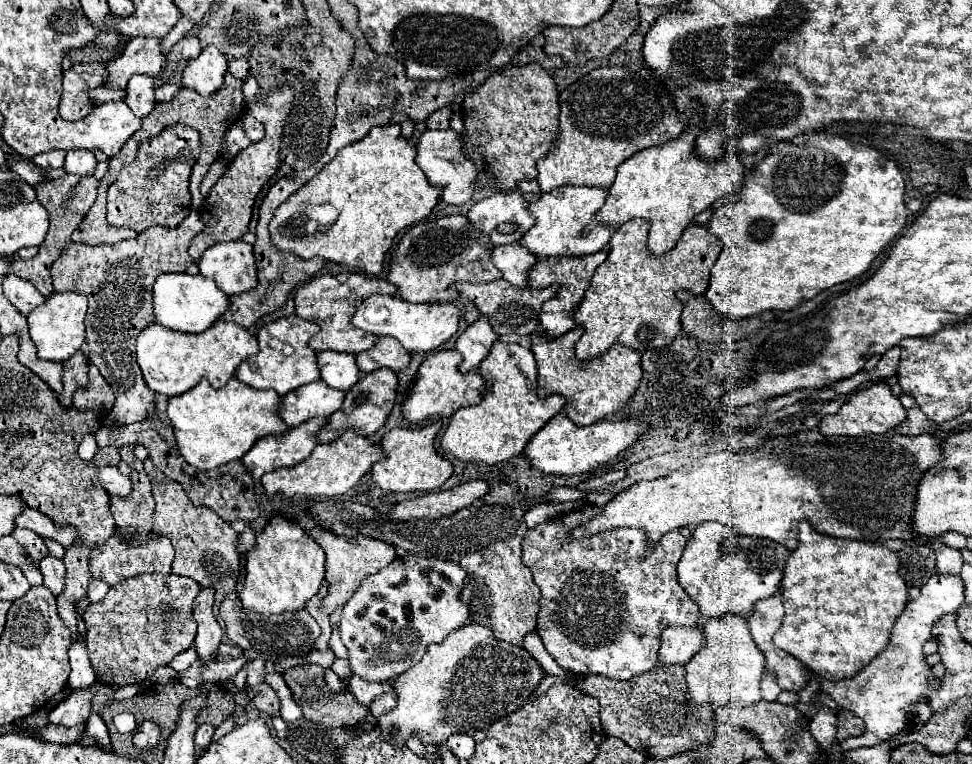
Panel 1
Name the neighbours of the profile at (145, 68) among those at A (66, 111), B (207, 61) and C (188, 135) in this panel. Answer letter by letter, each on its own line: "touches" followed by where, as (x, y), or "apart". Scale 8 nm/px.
A: touches (105, 74)
B: apart
C: apart

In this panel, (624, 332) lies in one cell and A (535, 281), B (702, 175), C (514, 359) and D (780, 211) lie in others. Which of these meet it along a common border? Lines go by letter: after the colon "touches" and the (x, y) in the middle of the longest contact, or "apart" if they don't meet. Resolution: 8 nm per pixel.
A: touches (587, 288)
B: touches (648, 234)
C: apart
D: touches (717, 257)

